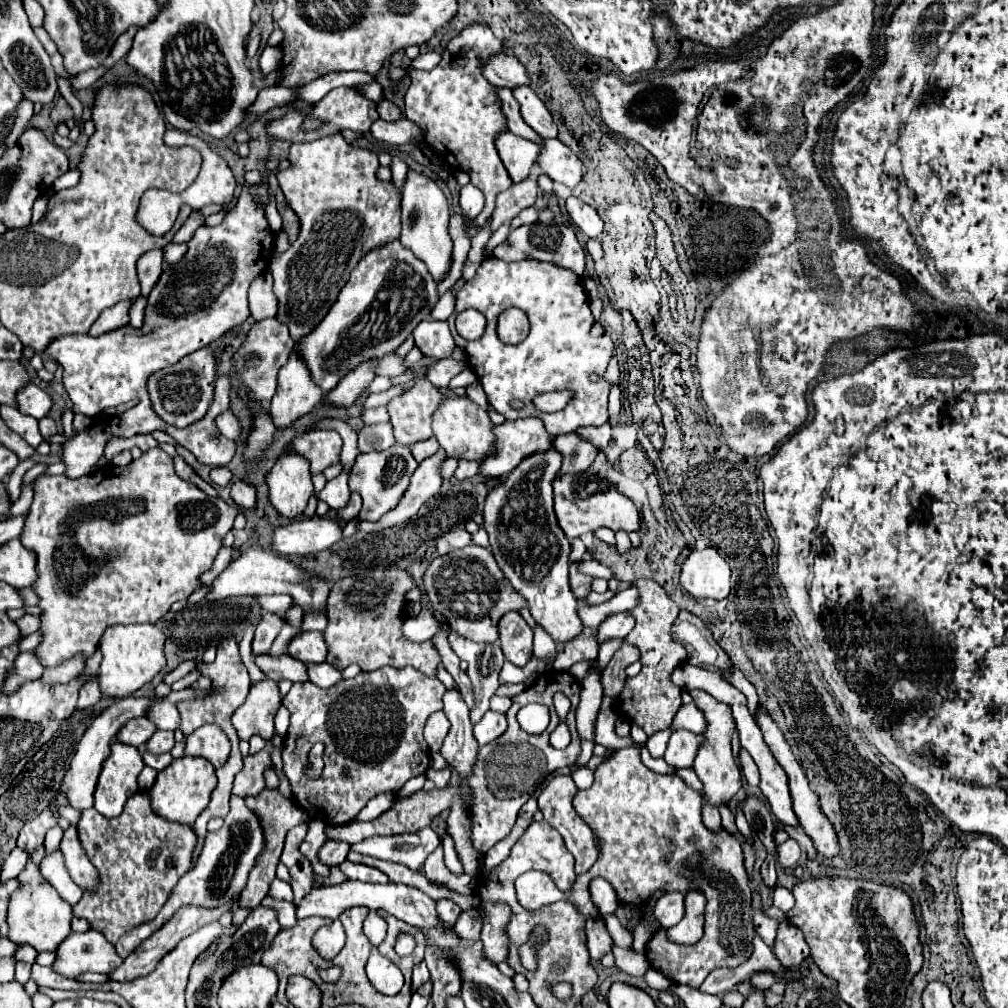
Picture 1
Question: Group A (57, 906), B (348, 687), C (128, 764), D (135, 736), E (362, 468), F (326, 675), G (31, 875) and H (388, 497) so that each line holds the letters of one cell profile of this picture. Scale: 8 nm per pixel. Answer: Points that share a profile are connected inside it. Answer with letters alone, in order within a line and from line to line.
A G
B
C
D
E H
F

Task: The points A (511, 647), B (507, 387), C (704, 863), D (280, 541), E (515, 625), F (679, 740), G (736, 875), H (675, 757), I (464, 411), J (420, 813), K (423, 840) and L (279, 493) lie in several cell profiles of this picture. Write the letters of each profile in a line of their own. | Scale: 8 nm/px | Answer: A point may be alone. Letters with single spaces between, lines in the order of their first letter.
A E
B
C G
D
F H
I
J
K
L

